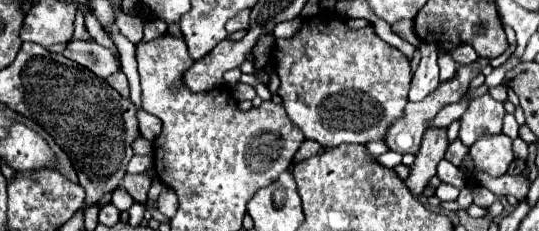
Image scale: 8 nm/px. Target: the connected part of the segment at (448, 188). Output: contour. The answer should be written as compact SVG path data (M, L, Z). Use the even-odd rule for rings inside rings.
M444 184L442 186L442 191L439 191L439 187L435 190L435 195L441 200L441 201L454 201L457 199L460 189L457 187L454 187L450 184Z

